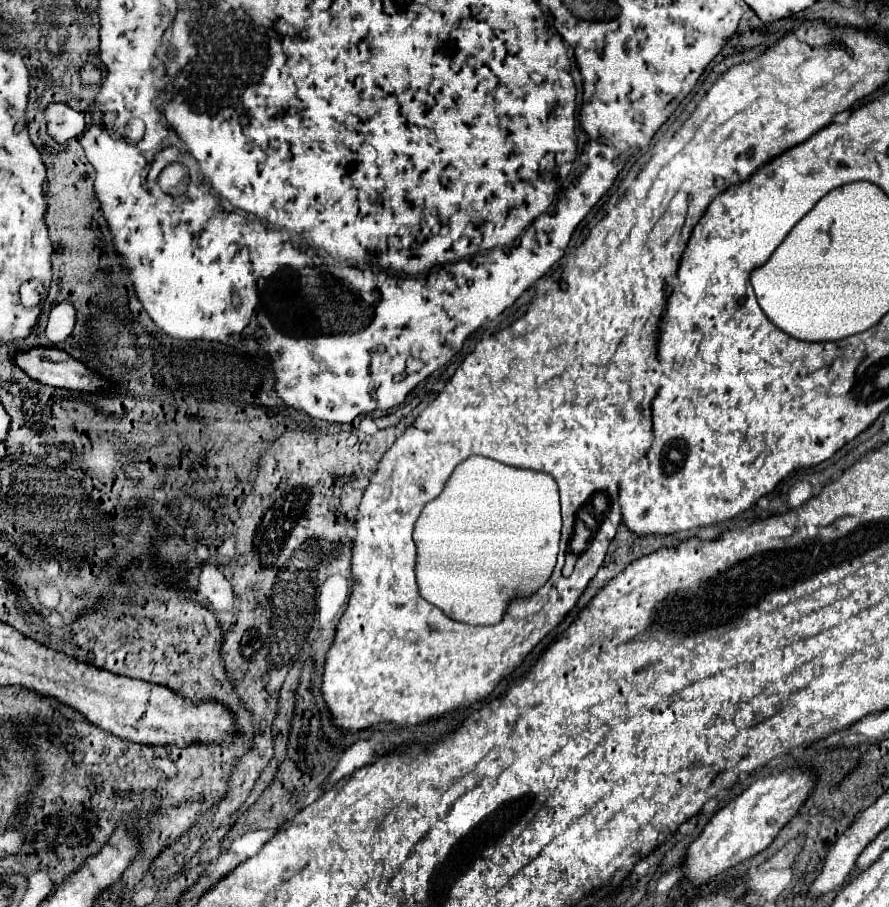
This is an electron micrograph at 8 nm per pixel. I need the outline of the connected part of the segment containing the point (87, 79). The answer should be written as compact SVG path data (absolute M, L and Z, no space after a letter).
M86 63L80 70L80 80L84 86L95 84L100 86L103 70L93 64Z

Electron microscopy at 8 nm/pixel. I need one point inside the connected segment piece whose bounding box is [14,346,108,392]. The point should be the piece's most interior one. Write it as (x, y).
(51, 366)

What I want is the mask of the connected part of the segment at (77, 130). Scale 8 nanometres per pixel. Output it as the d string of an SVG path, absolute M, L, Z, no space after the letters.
M50 104L46 108L46 124L48 124L50 136L60 144L80 136L86 128L84 114L72 110L66 104Z

